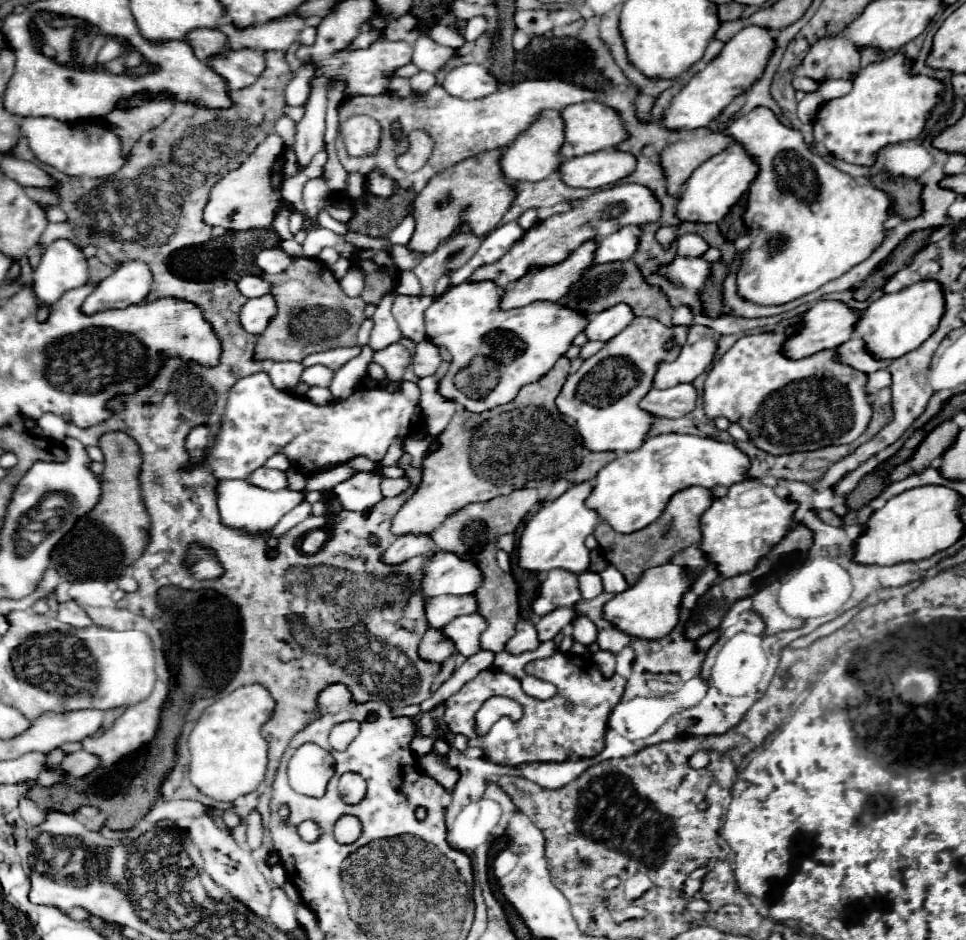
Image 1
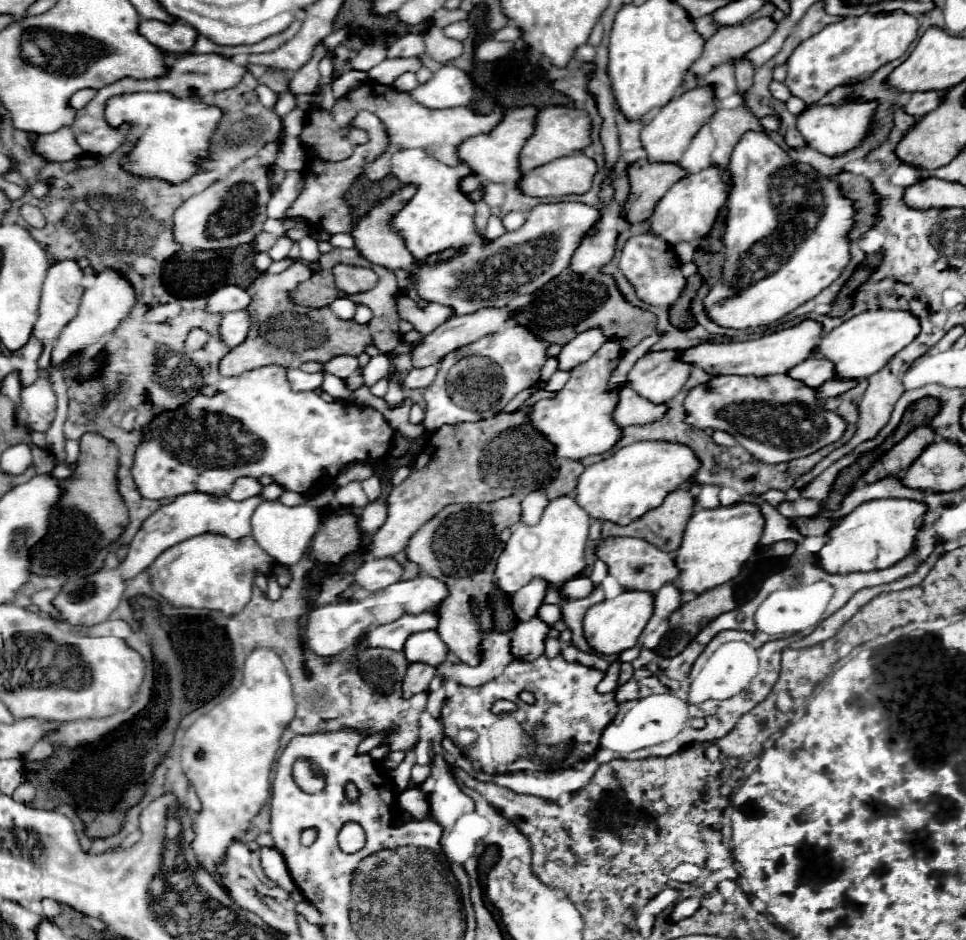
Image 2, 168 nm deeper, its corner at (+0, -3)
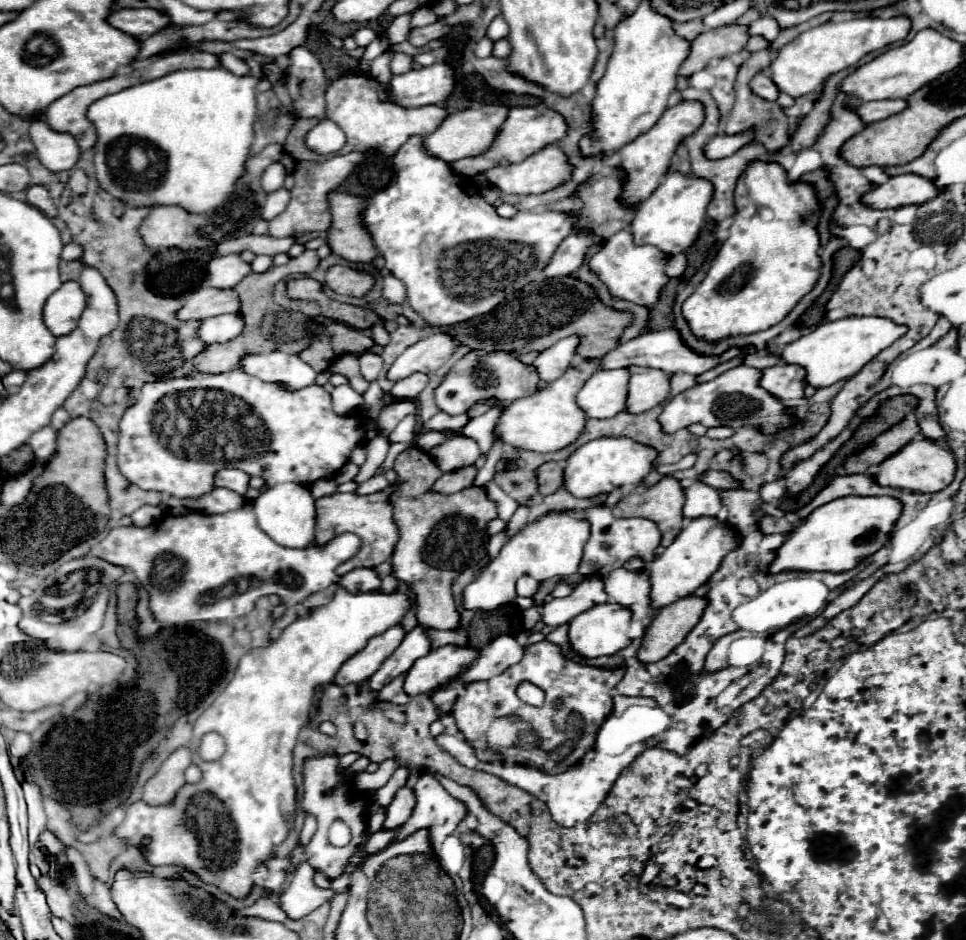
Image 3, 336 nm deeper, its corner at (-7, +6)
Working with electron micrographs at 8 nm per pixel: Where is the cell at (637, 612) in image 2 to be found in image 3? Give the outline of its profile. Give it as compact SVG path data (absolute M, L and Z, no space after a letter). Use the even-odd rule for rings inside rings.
M596 604L592 608L588 608L586 612L578 614L576 618L572 618L570 622L570 642L574 646L574 650L584 656L584 658L598 658L598 656L612 656L616 652L620 652L622 648L630 646L632 640L628 638L628 628L630 628L630 620L632 620L632 610L628 606L622 604Z

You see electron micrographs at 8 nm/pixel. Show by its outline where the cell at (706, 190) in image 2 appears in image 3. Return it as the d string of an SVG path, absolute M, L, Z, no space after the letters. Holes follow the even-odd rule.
M670 172L660 186L646 198L632 222L632 234L636 244L652 244L666 254L684 252L700 234L706 220L706 208L714 196L714 186L706 178L688 176L682 172Z

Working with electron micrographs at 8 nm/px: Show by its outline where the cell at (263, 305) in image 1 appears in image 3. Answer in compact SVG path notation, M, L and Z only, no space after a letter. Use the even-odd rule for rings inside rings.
M222 314L222 316L214 316L202 322L200 326L200 338L206 344L216 344L216 342L228 342L232 338L236 338L244 328L244 320L242 316L236 314Z

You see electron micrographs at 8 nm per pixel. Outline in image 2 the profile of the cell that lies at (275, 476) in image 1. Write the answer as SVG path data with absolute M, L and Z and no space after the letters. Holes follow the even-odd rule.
M239 477L239 479L235 481L229 497L231 497L233 501L243 501L243 499L247 499L247 497L259 495L261 489L263 489L263 487L259 485L257 479L253 479L253 477Z

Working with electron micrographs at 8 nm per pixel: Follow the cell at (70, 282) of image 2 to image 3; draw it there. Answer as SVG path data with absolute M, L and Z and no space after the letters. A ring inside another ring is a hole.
M76 280L64 282L50 294L44 306L44 324L58 338L70 334L86 308L86 294Z

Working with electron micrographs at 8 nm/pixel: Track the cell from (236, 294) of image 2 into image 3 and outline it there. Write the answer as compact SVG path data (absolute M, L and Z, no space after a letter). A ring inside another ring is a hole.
M200 288L194 292L188 292L182 296L182 310L178 312L178 318L182 320L206 320L210 316L220 316L220 314L230 314L230 312L238 312L240 308L240 300L234 288Z

